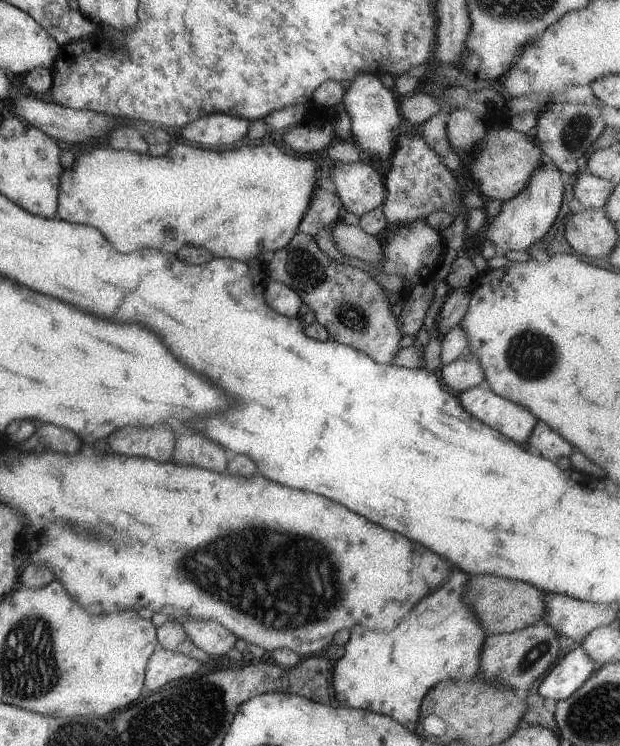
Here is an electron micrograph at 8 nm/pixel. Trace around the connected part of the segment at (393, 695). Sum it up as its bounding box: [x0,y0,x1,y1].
[331,566,487,730]

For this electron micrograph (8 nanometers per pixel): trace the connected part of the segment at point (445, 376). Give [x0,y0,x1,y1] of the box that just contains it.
[438,350,484,394]

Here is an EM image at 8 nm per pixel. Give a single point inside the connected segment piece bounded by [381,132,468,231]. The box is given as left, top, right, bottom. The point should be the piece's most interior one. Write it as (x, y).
(416, 183)

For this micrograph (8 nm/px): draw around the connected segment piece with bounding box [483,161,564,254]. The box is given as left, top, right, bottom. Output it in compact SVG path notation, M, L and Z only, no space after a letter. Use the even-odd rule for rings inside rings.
M543 161L529 175L527 184L510 199L502 201L497 216L489 220L485 239L490 240L497 250L514 251L522 254L527 247L539 240L548 231L557 216L563 194L564 176L551 163Z

